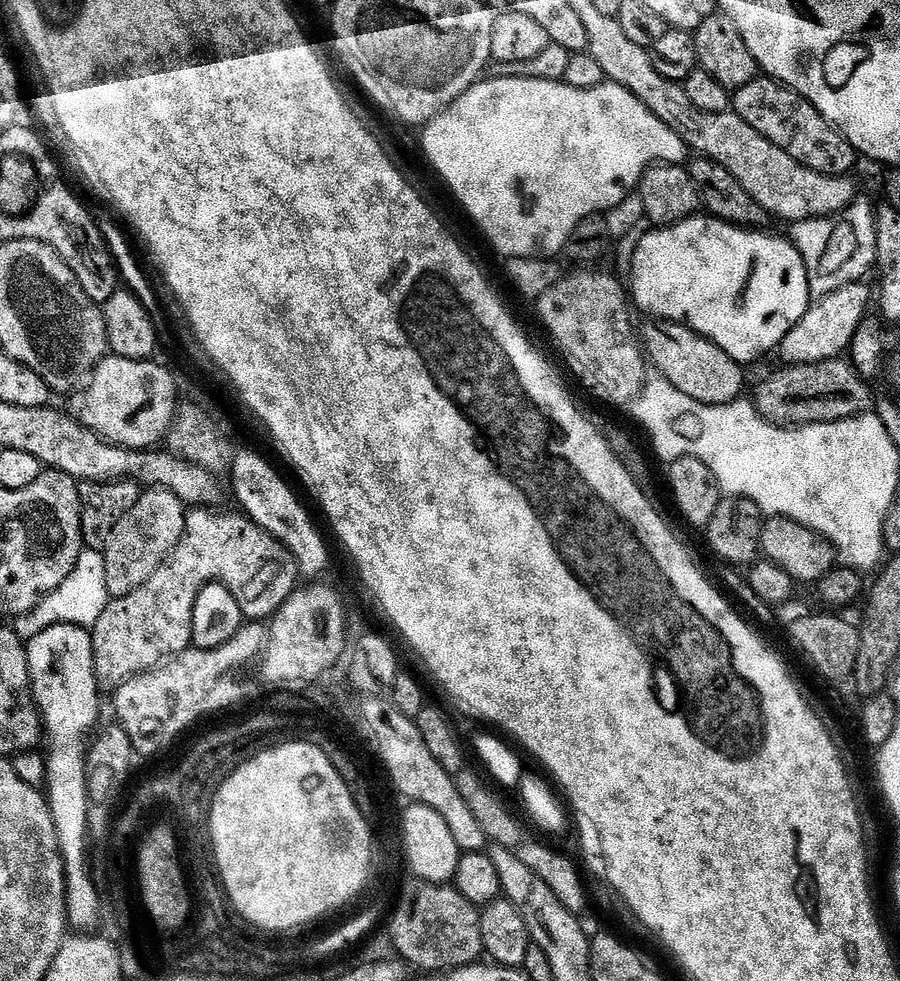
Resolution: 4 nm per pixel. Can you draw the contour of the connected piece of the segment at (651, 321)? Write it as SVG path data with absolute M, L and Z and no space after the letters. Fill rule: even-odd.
M648 318L645 321L644 328L642 324L642 347L651 367L655 371L657 368L660 371L657 373L663 379L682 390L686 398L694 398L706 404L730 404L733 400L741 399L745 369L737 360L730 358L726 350L705 336L700 336L694 329L673 320Z

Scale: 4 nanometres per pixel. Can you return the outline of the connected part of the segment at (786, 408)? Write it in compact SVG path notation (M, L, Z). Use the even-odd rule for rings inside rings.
M837 358L835 360L823 360L817 364L794 364L791 366L784 366L781 372L776 372L773 374L769 380L764 380L756 388L756 394L754 394L755 406L758 411L763 414L764 419L771 420L774 424L779 424L781 426L799 426L801 424L829 424L835 420L851 420L853 416L863 416L865 414L871 413L872 408L872 388L867 384L866 381L860 377L860 372L852 364L847 364L847 359Z

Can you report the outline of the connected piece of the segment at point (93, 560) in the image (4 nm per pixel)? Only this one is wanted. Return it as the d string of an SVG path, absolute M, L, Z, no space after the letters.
M85 547L74 570L66 578L66 582L62 582L62 586L58 586L49 596L44 597L33 612L17 619L20 621L15 621L14 627L20 639L27 642L33 640L38 634L42 634L42 630L55 624L91 626L98 622L98 618L102 618L102 610L106 610L109 599L103 551Z

